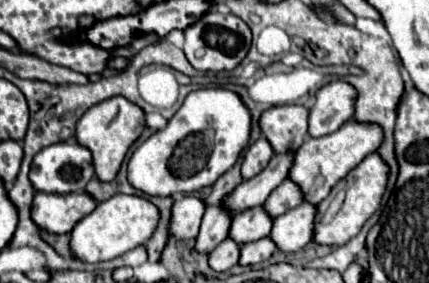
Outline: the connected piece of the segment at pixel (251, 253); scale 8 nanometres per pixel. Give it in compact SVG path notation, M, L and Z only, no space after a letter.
M264 238L264 240L256 240L252 244L244 244L244 248L240 248L240 266L254 266L260 264L264 260L268 260L276 250L276 244L272 244L272 240Z

